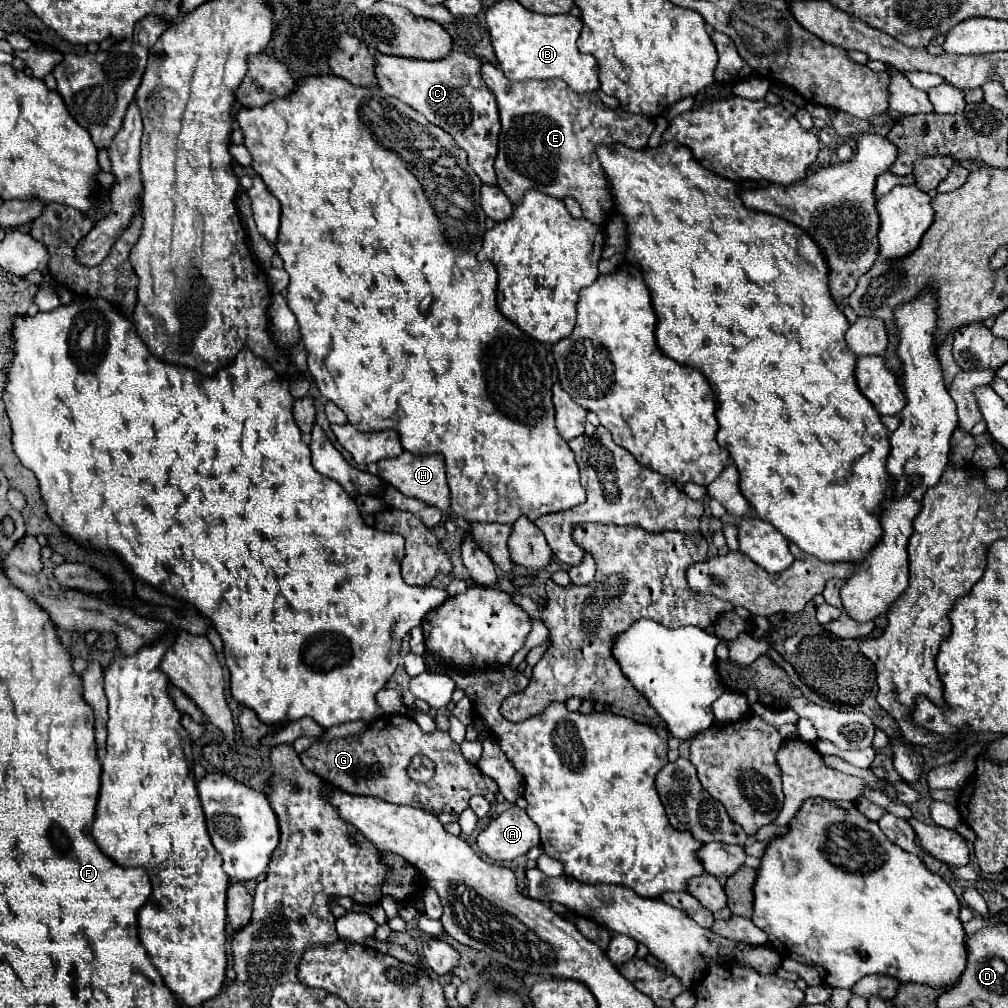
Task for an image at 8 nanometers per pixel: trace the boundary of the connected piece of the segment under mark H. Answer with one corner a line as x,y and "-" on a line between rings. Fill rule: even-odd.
402,451
398,457
390,457
378,463
378,475
386,483
394,485
398,491
412,495
428,505
438,507
440,511
446,511
450,507
450,489
446,485
446,467
442,455
412,455
408,451

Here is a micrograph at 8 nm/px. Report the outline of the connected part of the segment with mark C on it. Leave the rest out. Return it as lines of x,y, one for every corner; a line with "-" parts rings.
374,51
374,75
378,87
408,103
422,113
430,123
448,131
456,143
468,153
468,163
486,185
498,185
494,173
494,159
500,135
500,117
494,93
480,77
482,61
474,55
450,51
444,59
424,61
410,57
392,57

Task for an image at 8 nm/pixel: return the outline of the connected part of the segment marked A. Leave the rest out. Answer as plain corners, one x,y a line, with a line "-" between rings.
512,807
478,835
480,851
492,861
510,861
518,855
526,855
528,849
540,845
536,823
524,809

